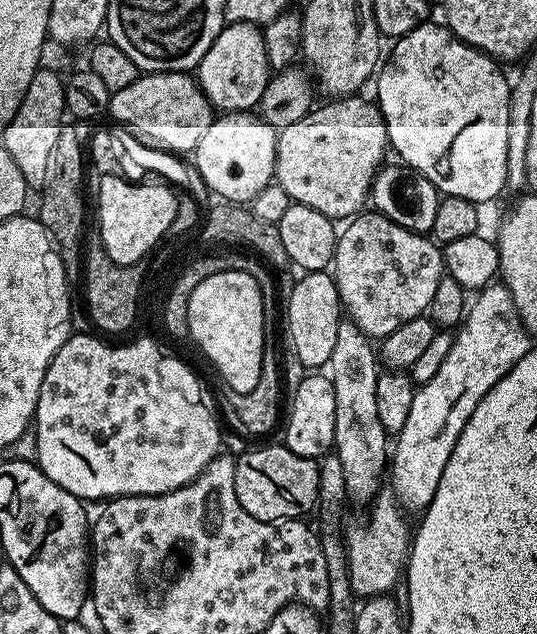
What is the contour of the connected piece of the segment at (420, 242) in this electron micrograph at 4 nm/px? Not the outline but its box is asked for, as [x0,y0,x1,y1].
[333,212,443,339]

